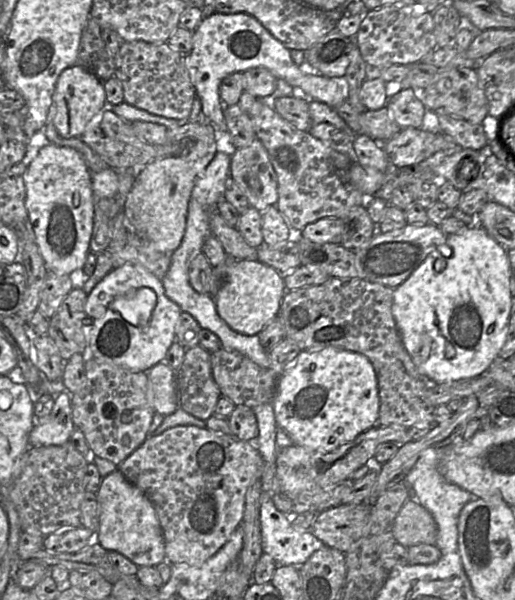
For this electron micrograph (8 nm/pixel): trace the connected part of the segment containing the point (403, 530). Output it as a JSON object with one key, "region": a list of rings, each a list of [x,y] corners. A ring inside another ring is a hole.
{"region":[[[411,493],[411,497],[404,503],[395,518],[392,532],[395,540],[406,548],[418,544],[435,545],[437,525],[431,513]]]}

